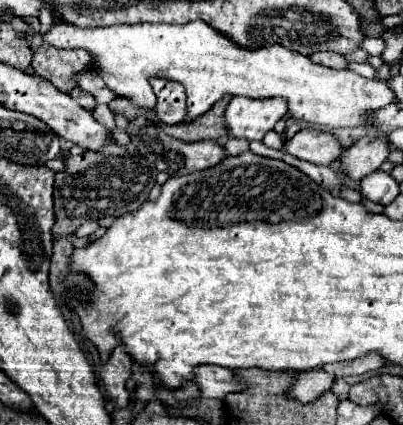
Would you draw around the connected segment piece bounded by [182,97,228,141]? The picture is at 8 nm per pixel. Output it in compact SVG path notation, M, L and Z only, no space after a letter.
M220 99L210 111L206 111L204 115L200 115L194 121L182 123L182 139L184 141L200 141L200 139L222 139L226 137L226 125L224 125L224 107L228 103L226 99Z

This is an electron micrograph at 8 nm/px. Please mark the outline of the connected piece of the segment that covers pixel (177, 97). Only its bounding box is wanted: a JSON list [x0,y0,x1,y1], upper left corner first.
[152,79,186,125]

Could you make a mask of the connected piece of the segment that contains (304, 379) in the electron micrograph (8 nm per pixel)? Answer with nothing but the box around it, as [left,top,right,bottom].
[292,369,334,403]

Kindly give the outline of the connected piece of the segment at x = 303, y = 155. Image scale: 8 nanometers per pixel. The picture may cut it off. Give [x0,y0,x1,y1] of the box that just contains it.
[284,127,342,165]

